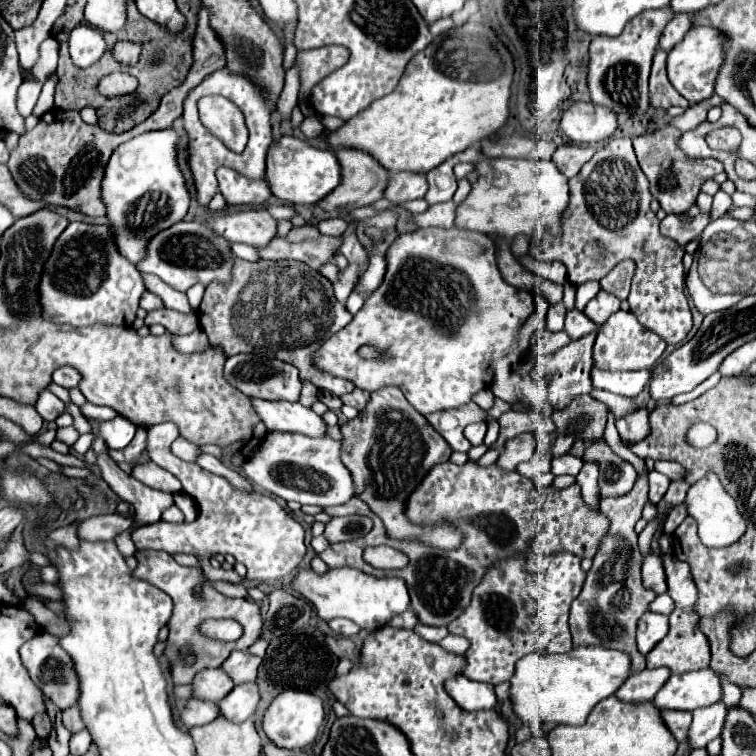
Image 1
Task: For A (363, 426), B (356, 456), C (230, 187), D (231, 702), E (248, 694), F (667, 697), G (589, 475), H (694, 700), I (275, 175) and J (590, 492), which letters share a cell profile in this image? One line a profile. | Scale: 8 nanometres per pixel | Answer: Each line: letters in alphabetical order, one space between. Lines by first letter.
A B
C
D E
F H
G J
I

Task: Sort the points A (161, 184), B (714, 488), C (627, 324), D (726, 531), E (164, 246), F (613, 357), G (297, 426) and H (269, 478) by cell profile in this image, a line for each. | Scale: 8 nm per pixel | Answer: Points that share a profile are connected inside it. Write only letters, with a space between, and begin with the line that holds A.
A
B D
C F
E
G
H

